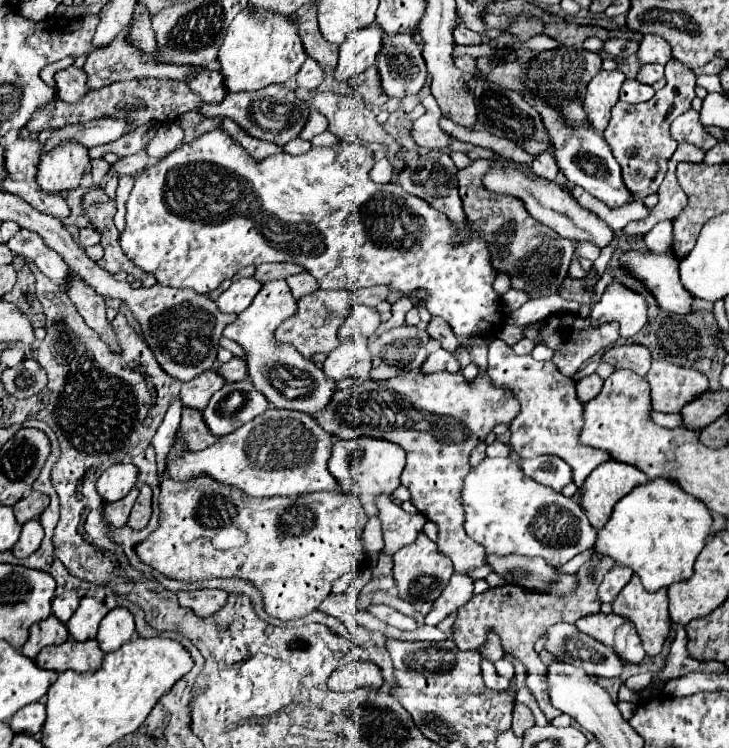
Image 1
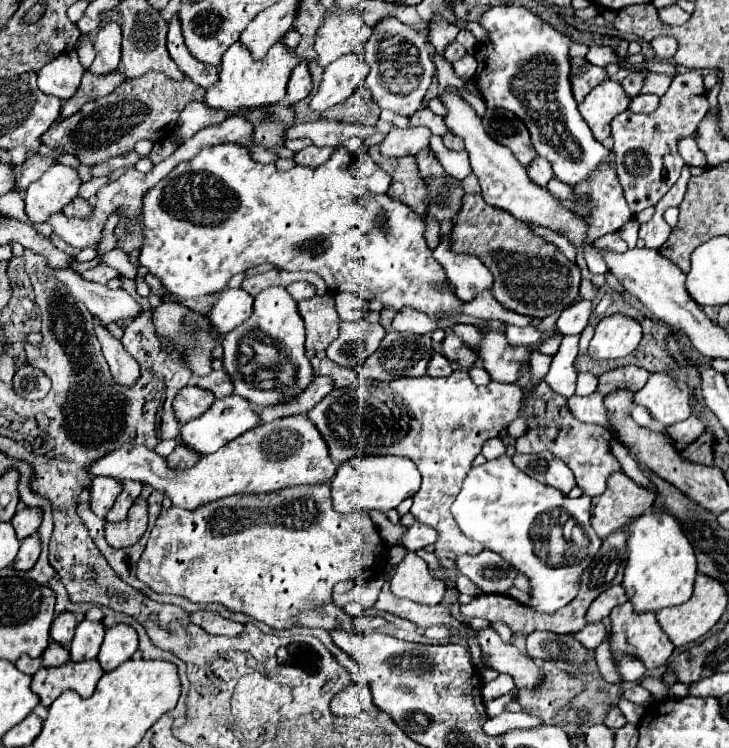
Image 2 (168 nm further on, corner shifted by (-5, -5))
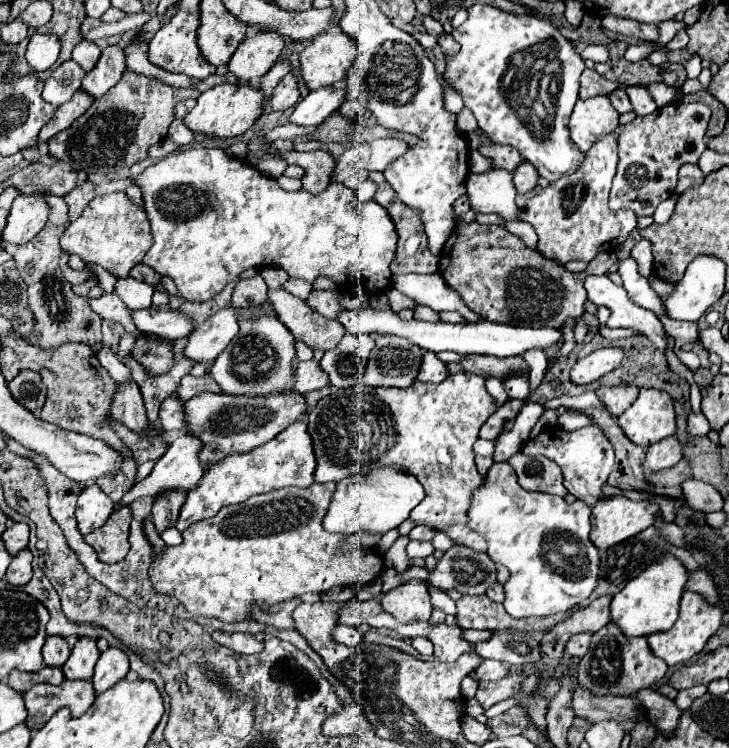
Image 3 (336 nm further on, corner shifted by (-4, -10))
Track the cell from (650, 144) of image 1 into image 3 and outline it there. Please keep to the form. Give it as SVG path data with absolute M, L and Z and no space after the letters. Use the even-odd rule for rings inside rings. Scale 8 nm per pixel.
M671 102L649 116L637 116L629 124L623 124L617 134L619 166L613 178L609 208L629 208L637 216L653 216L655 208L673 194L679 166L697 162L707 148L705 132L709 118L711 110L701 102Z

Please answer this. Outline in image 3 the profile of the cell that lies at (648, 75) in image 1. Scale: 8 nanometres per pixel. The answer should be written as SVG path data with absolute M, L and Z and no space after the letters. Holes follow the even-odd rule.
M623 88L613 90L613 92L609 94L609 98L611 98L613 108L615 108L619 114L623 114L623 112L631 112L631 110L633 110L633 108L631 108L631 102L629 102L629 96L627 96L627 92L625 92Z

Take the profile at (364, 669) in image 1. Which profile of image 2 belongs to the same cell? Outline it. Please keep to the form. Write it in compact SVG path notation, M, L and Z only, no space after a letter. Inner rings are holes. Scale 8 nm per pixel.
M348 685L342 693L338 693L332 703L330 711L334 717L360 717L364 713L376 715L378 709L372 703L370 687L368 685Z

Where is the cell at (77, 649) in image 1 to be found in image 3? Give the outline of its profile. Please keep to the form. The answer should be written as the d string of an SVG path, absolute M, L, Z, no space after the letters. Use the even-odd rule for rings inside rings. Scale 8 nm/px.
M63 680L59 686L37 684L23 698L29 710L25 724L31 730L39 730L63 706L71 708L73 716L85 714L95 700L95 690L91 680Z

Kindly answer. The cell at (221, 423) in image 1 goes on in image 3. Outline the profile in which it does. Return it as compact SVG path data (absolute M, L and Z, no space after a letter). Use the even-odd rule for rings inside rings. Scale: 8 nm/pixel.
M185 432L181 438L177 438L173 444L169 444L167 452L157 460L153 472L151 472L145 480L137 482L137 484L123 496L119 506L128 506L137 500L137 498L141 498L141 496L151 496L151 498L155 498L157 494L165 492L165 490L173 490L173 488L191 490L191 488L199 482L199 478L203 476L203 472L205 472L205 466L203 466L201 458L199 458L201 448L203 448L203 442L201 442L197 436Z

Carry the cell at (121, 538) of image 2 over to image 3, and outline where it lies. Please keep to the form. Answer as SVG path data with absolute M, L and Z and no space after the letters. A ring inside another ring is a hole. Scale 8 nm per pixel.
M123 506L111 514L105 526L87 534L85 542L95 548L99 560L107 564L119 562L129 552L129 524L131 524L131 508Z

